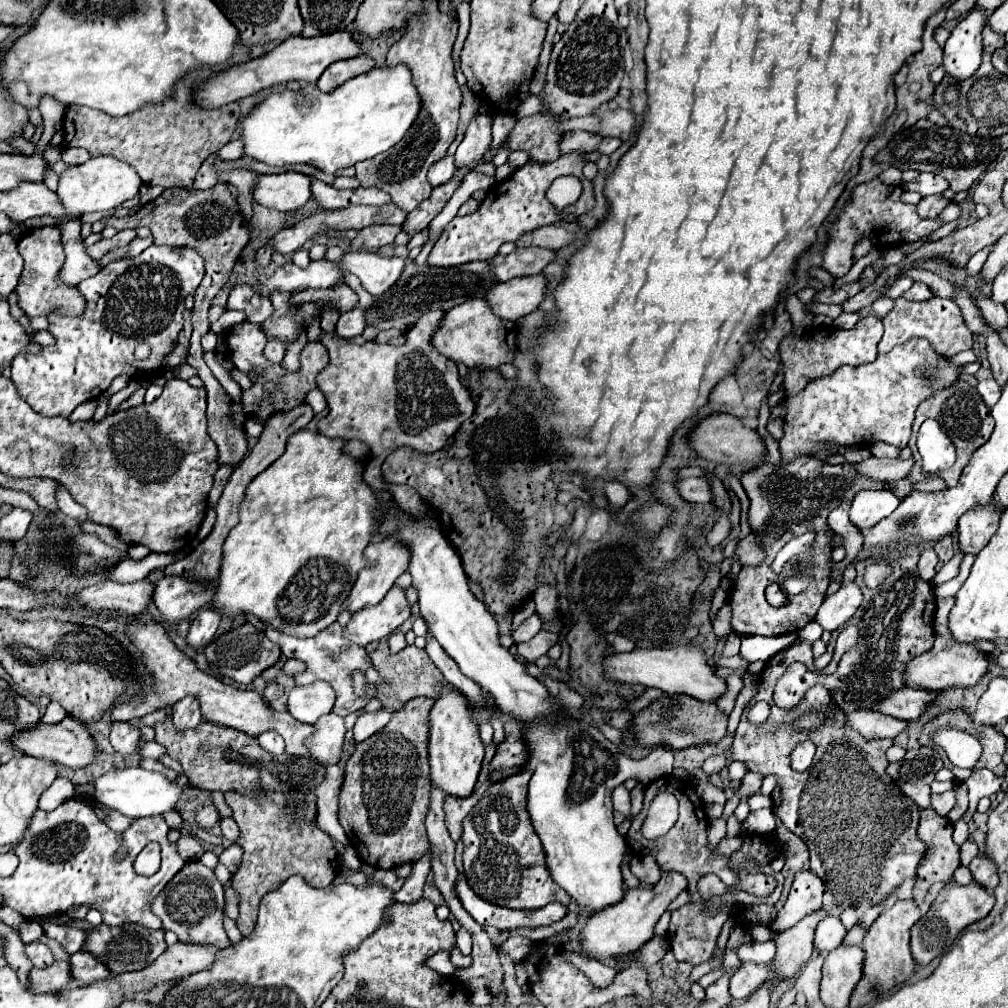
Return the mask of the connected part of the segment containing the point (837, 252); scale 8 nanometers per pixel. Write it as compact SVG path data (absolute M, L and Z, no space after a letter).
M873 178L871 182L863 182L853 188L849 202L845 204L841 216L833 220L829 226L829 240L823 248L823 268L835 276L841 278L849 272L853 266L853 246L861 234L871 234L874 245L888 247L897 245L897 242L913 242L917 238L923 238L931 234L935 228L939 228L941 220L921 220L915 212L913 204L903 204L899 200L901 188L899 186L885 186L879 178Z

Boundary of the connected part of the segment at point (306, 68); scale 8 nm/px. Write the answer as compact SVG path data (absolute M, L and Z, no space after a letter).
M349 30L333 32L327 36L315 36L315 38L293 36L293 38L287 38L283 44L279 44L273 52L269 52L261 58L249 60L247 64L233 66L227 72L213 74L211 80L207 82L207 86L197 90L195 102L199 102L199 106L203 106L203 108L219 108L229 102L237 102L245 96L253 96L259 90L271 88L275 84L287 84L291 80L315 84L329 64L333 64L337 60L345 60L345 58L355 58L359 54L363 54L361 44L355 42L355 38Z

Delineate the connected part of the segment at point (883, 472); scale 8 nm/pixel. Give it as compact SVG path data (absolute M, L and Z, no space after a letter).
M867 458L863 462L855 462L855 468L859 468L859 474L873 478L873 480L881 480L881 482L893 482L893 480L901 480L909 474L913 466L913 458L909 460L899 460L899 458Z

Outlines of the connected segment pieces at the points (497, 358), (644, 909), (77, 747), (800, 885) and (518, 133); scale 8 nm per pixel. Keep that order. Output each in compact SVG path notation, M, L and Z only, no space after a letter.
M471 298L455 306L453 310L447 310L439 328L431 338L431 344L443 356L447 356L453 362L465 364L469 370L477 366L499 368L505 362L513 362L513 356L515 356L515 350L509 348L507 328L503 320L491 312L489 304L483 298Z
M663 872L659 884L651 888L627 888L619 904L611 904L605 910L595 912L585 928L581 930L581 948L589 958L613 958L617 954L627 954L639 950L647 940L653 938L653 928L659 922L667 906L687 890L687 878L681 872Z
M67 716L65 720L57 722L57 724L45 724L45 722L37 722L27 730L15 732L11 736L11 744L15 748L19 748L21 752L35 756L35 758L43 758L43 760L51 760L55 764L61 766L69 766L73 770L83 768L87 764L93 762L93 754L95 754L95 744L89 736L89 732L83 728L83 724L71 716Z
M799 872L793 880L785 906L779 910L777 918L771 924L767 924L769 932L773 934L771 940L775 940L779 932L793 928L801 918L813 912L819 912L823 908L823 902L821 902L823 892L825 888L819 876L815 876L813 872Z
M543 112L519 118L509 134L507 146L511 150L525 150L529 156L533 156L533 160L539 162L557 160L563 138L563 132L559 130L561 122L563 120L551 120L551 116L543 116Z

